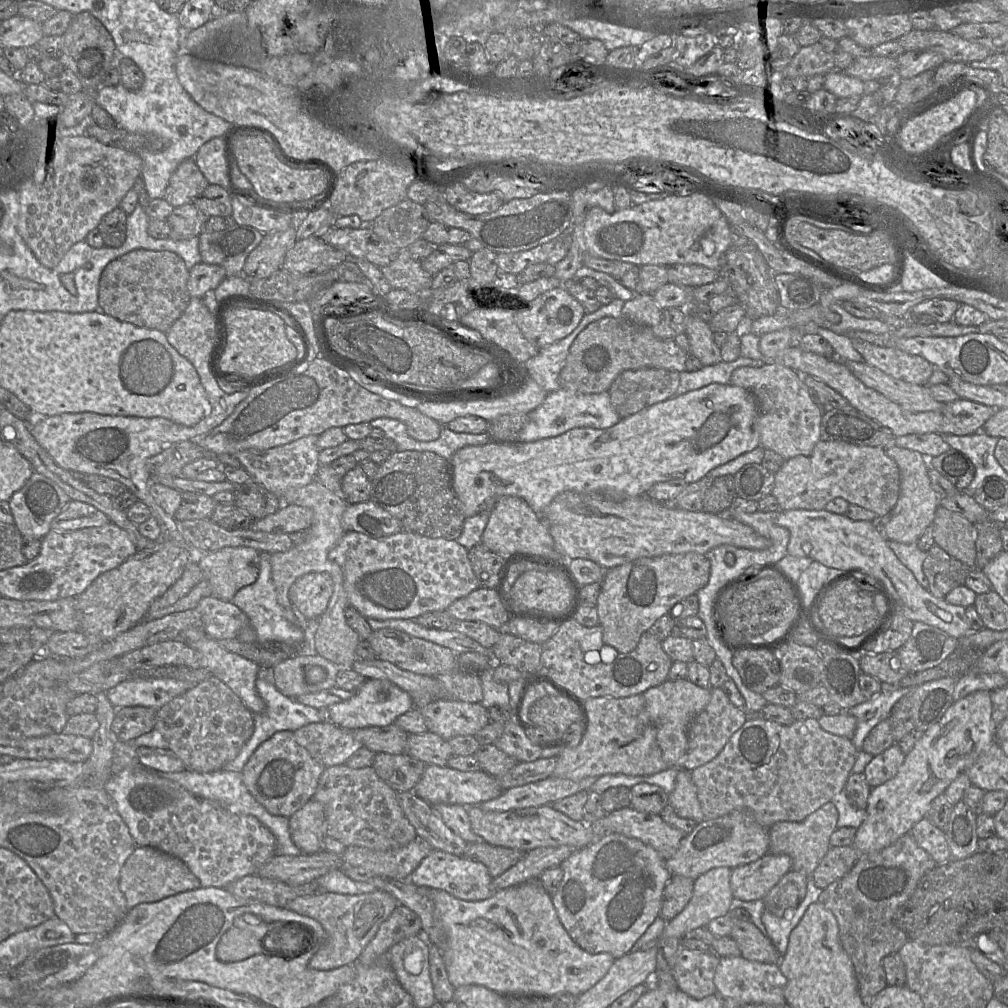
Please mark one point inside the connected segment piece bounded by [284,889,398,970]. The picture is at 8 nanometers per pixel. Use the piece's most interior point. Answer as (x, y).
(350, 922)

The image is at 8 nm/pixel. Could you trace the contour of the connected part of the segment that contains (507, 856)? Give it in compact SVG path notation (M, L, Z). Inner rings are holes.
M487 842L468 844L462 856L484 864L492 878L497 878L514 866L524 852L516 849L493 846Z

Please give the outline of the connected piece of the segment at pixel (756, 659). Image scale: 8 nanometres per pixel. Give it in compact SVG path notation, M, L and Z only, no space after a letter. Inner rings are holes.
M741 650L732 657L743 683L751 691L763 694L768 689L779 685L780 662L768 650Z

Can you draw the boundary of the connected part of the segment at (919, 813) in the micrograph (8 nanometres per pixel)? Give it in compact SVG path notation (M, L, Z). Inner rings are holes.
M976 691L954 701L942 718L929 727L915 743L897 774L887 782L871 788L867 816L857 828L853 847L859 856L882 850L925 818L932 801L970 768L995 741L996 726L992 720L991 692Z

